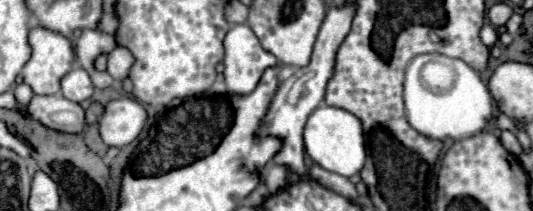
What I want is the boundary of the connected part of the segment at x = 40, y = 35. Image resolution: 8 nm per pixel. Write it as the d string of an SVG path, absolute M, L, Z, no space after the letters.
M32 28L28 34L32 48L30 60L24 64L24 82L34 94L60 94L60 80L74 66L74 50L70 42L52 30Z

